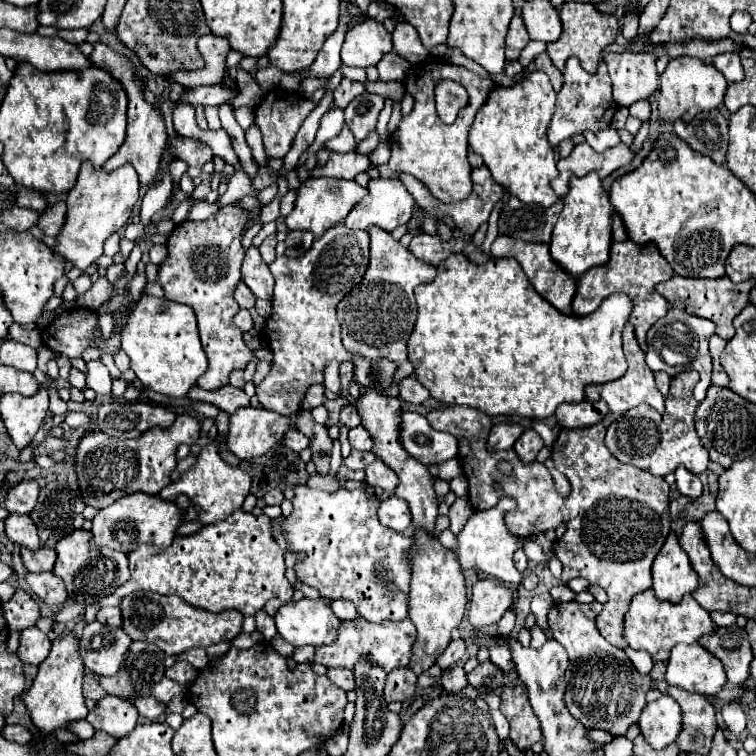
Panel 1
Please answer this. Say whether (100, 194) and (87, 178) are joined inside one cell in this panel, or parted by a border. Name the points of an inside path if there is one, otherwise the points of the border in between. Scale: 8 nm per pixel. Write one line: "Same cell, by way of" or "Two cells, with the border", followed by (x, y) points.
Same cell, by way of (90, 188)

